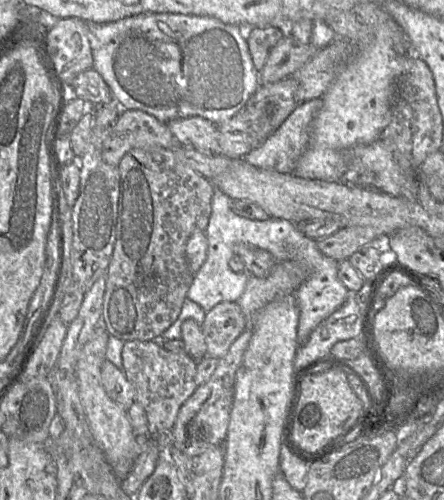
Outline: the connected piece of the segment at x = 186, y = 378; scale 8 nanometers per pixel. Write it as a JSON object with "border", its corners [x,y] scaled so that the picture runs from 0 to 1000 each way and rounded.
{"border":[[[291,682],[279,684],[275,728],[284,754],[304,774],[306,804],[329,824],[336,872],[381,870],[405,816],[444,776],[444,722],[423,708],[369,700],[356,682]]]}

